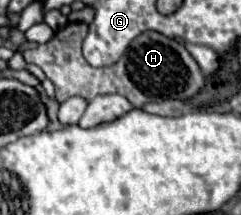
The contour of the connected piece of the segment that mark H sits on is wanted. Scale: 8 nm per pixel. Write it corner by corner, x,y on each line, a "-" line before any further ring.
69,22
65,28
55,32
53,40
23,52
25,62
37,64
53,82
57,102
65,102
71,96
81,96
91,102
99,94
121,94
135,108
141,108
147,102
189,100
203,88
205,76
195,58
185,50
181,42
167,38
159,32
143,32
141,36
137,36
127,50
127,56
123,56
113,66
89,66
81,54
81,42
87,36
87,28
89,26
85,22

